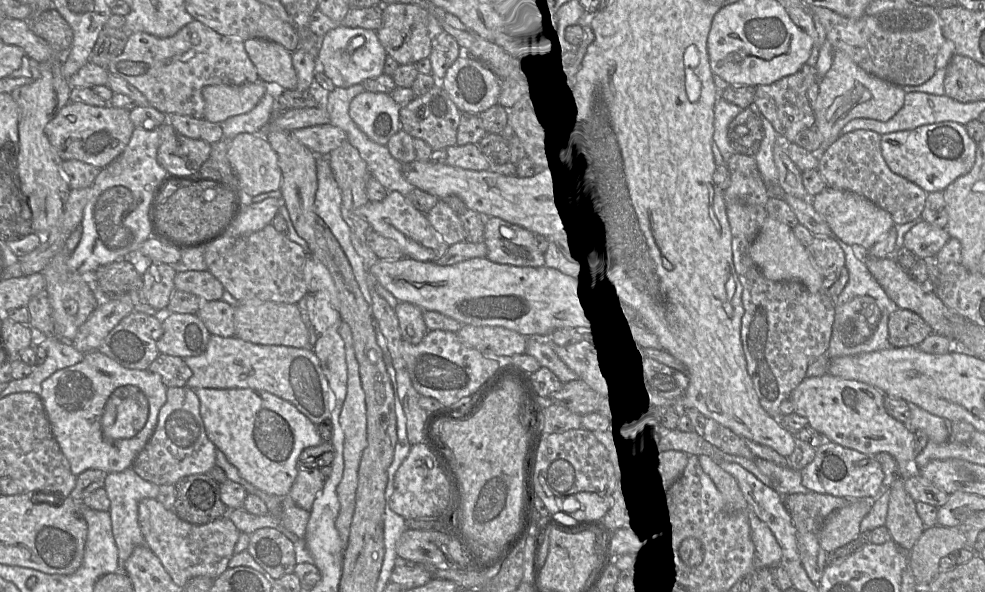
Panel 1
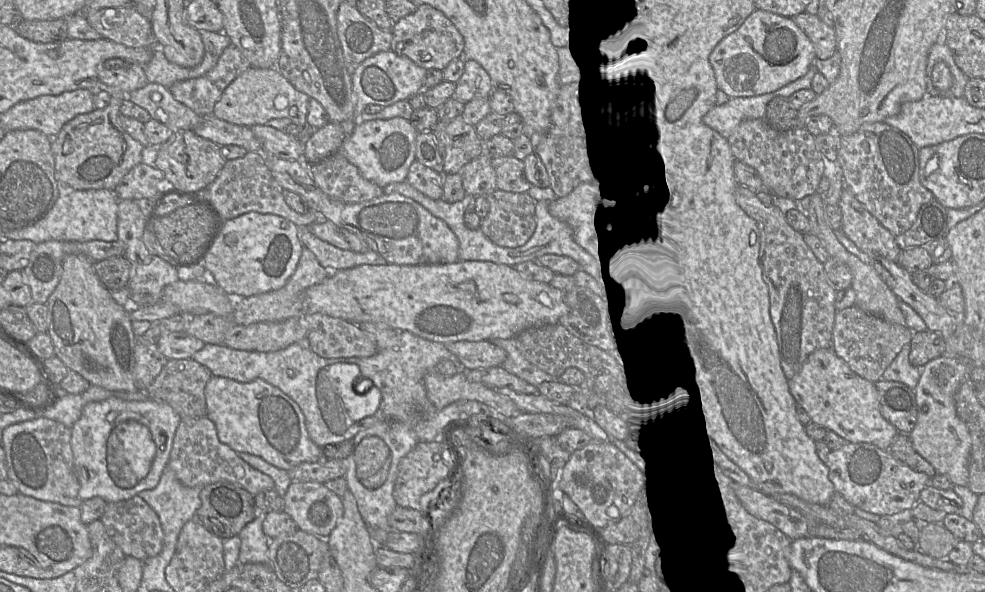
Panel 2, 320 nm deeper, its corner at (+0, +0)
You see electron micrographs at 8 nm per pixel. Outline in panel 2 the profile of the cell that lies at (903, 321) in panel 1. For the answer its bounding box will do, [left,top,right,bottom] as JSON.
[909,331,945,366]

